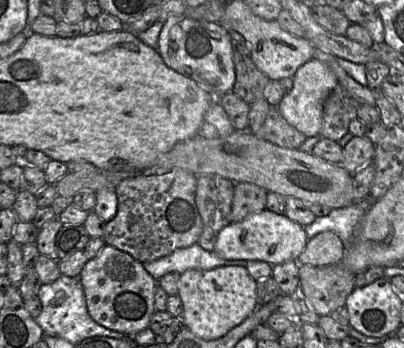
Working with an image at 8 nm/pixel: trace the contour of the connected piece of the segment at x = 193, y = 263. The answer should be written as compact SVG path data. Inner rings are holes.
M199 244L178 248L171 254L154 261L142 263L144 268L156 280L169 272L184 273L189 269L209 270L220 266L245 266L246 260L227 260L218 256L214 251L206 251Z

